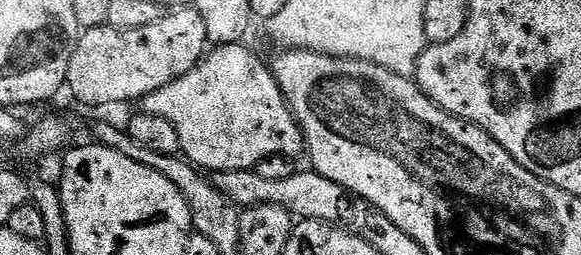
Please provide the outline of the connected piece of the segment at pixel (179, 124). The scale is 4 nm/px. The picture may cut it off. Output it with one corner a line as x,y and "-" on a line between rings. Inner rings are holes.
226,42
211,47
191,72
148,94
140,102
141,111
145,115
162,118
174,127
181,155
195,168
210,174
228,170
248,172
257,169
258,163
264,158
294,158
304,148
301,129
282,94
282,88
274,81
273,71
267,65
265,68
261,58
256,53
249,52
242,44
245,43

